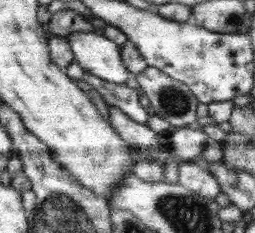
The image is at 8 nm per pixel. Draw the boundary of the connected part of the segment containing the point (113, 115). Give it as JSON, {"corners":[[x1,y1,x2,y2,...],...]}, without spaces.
{"corners":[[108,105,108,108,108,123,119,133,128,147,136,148,141,159,159,160,166,164,163,182,179,184,178,169,181,161,175,157,170,140,159,137,147,124,132,121,120,108,112,105]]}

